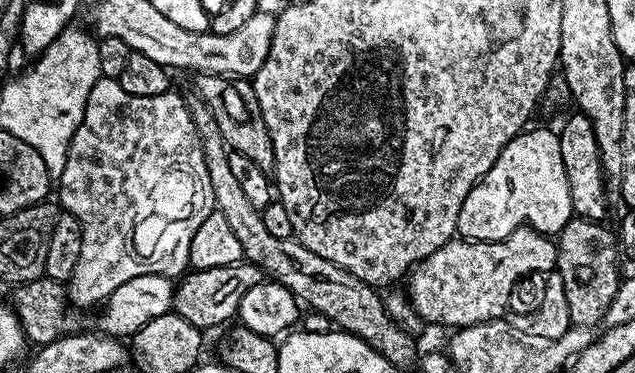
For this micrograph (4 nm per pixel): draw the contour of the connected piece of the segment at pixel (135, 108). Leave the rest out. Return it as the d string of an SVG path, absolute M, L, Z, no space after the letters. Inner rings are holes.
M104 77L98 79L87 97L83 121L75 129L73 140L69 143L67 165L59 177L59 183L60 206L75 216L81 226L79 265L75 265L72 277L67 280L68 302L77 307L100 304L115 289L119 289L123 281L131 281L131 277L184 276L189 267L191 241L195 232L215 210L211 177L207 177L207 161L201 148L201 138L185 104L185 95L176 95L176 90L170 89L155 97L135 97L123 89L120 81ZM177 173L185 173L183 179L169 179L169 175ZM167 181L187 181L193 185L189 205L181 207L173 215L159 213L159 203L165 201L165 193L169 195L167 185L163 185Z

